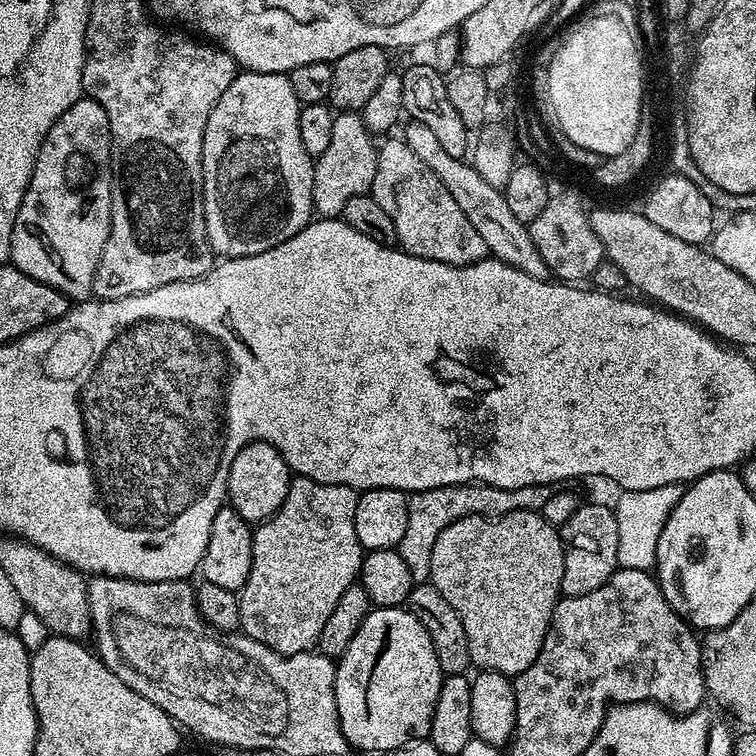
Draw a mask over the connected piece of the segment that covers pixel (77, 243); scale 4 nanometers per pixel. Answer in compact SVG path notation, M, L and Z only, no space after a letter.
M81 98L78 102L74 102L74 106L70 106L70 110L66 110L66 114L62 114L62 118L58 118L58 122L54 122L54 126L50 126L50 134L46 134L46 138L38 150L32 177L26 186L26 194L22 198L22 206L18 210L18 218L14 218L14 234L12 235L10 263L12 267L22 270L22 274L26 274L30 278L34 278L46 286L54 286L54 290L64 293L64 295L69 298L75 298L75 296L80 296L76 298L87 297L92 291L94 274L98 270L98 262L102 258L102 250L108 241L111 225L112 135L110 134L110 122L106 118L106 110L102 110L102 106L98 106L98 102L87 98Z

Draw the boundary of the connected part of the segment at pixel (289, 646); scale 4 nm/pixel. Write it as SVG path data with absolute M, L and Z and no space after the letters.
M296 476L293 479L280 509L269 520L259 521L252 533L252 569L250 570L250 578L246 578L244 587L238 593L240 598L240 632L243 635L249 636L252 640L262 642L270 650L274 650L283 656L310 652L319 645L322 629L326 627L326 622L330 618L334 606L338 606L338 598L342 598L342 594L346 594L346 590L351 584L357 583L360 575L360 563L364 561L365 551L358 542L358 533L354 531L354 510L357 506L358 492L355 488L342 486L341 484L314 482L305 476Z

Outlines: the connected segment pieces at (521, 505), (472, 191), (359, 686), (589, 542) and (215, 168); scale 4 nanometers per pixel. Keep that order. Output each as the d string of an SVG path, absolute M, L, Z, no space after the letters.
M451 484L441 488L431 488L411 493L408 497L408 517L406 518L406 534L402 534L402 542L398 549L402 562L406 562L413 581L424 582L430 574L430 553L434 550L434 542L438 542L438 534L463 516L487 516L495 518L511 512L540 512L546 506L546 498L554 491L553 485L522 486L521 488L499 488L489 484Z
M409 119L407 123L403 125L405 128L402 132L406 146L410 146L410 150L414 150L414 154L418 154L418 158L422 158L422 162L426 162L426 166L430 166L430 170L434 170L434 174L438 174L442 186L446 186L446 190L450 190L450 198L454 198L454 202L458 202L458 206L462 209L462 214L466 214L470 226L474 226L474 230L478 230L479 236L482 237L482 242L486 242L489 253L495 259L514 266L514 270L520 270L539 280L547 279L550 274L548 267L546 262L542 262L542 254L538 254L538 248L534 246L534 242L530 238L528 225L518 222L518 218L514 218L510 206L506 206L503 191L490 186L490 182L486 182L486 178L482 178L482 174L478 174L478 170L470 162L450 158L450 154L446 154L446 150L442 150L442 146L438 146L438 137L426 126L422 126L422 122Z
M373 607L366 622L362 622L358 634L354 634L354 642L350 642L336 664L334 698L338 706L338 722L349 749L387 754L414 740L425 739L432 725L441 679L438 658L434 654L434 642L430 642L426 626L422 626L422 622L418 622L418 618L414 618L407 607Z
M581 503L565 524L559 525L560 538L564 542L564 569L561 593L565 596L590 594L612 579L618 567L618 522L616 513L604 504Z
M241 71L226 86L226 94L218 98L218 106L210 110L210 118L206 122L206 134L202 138L202 154L204 160L204 217L206 218L206 234L212 247L213 253L220 258L231 258L233 256L253 256L262 254L282 242L286 238L294 238L294 234L301 232L313 219L314 209L312 206L312 187L314 186L314 158L306 154L302 147L302 137L298 135L298 114L301 103L294 94L294 86L290 86L287 75L282 72L250 72Z

